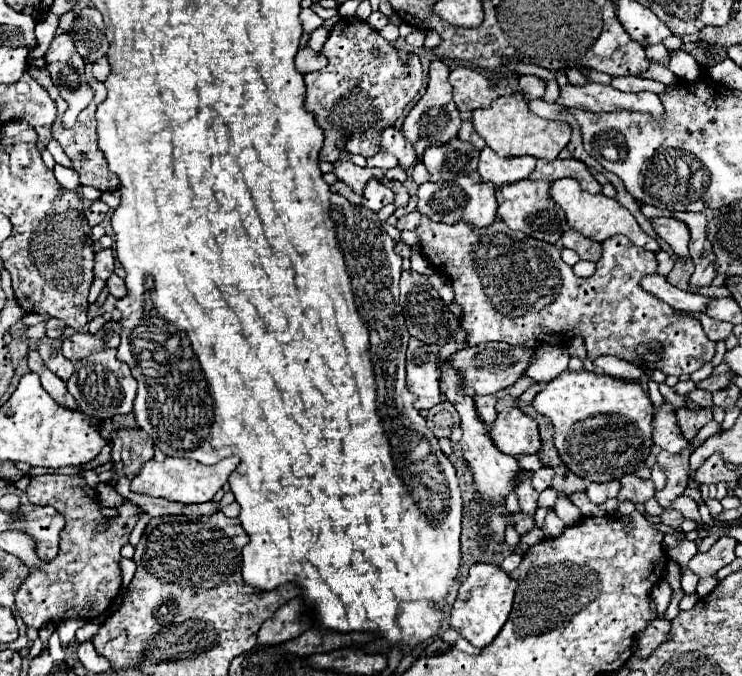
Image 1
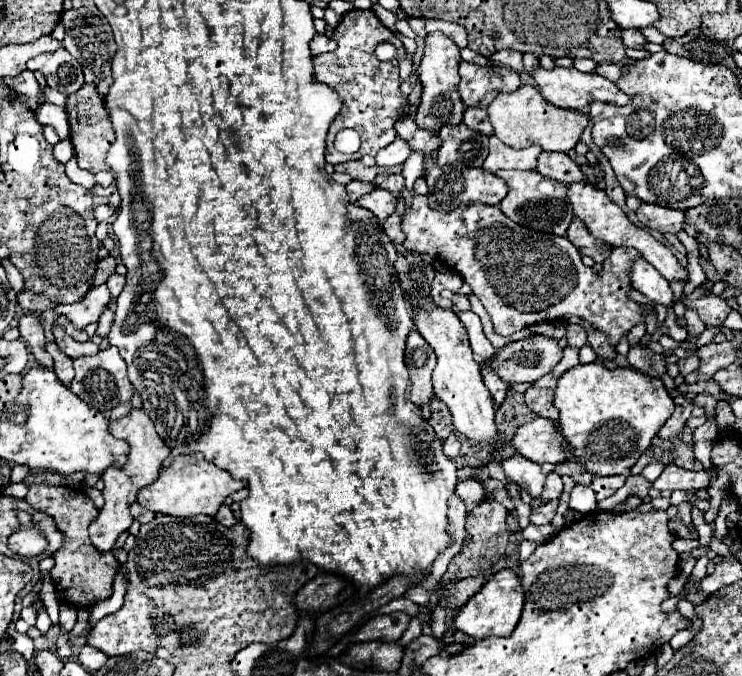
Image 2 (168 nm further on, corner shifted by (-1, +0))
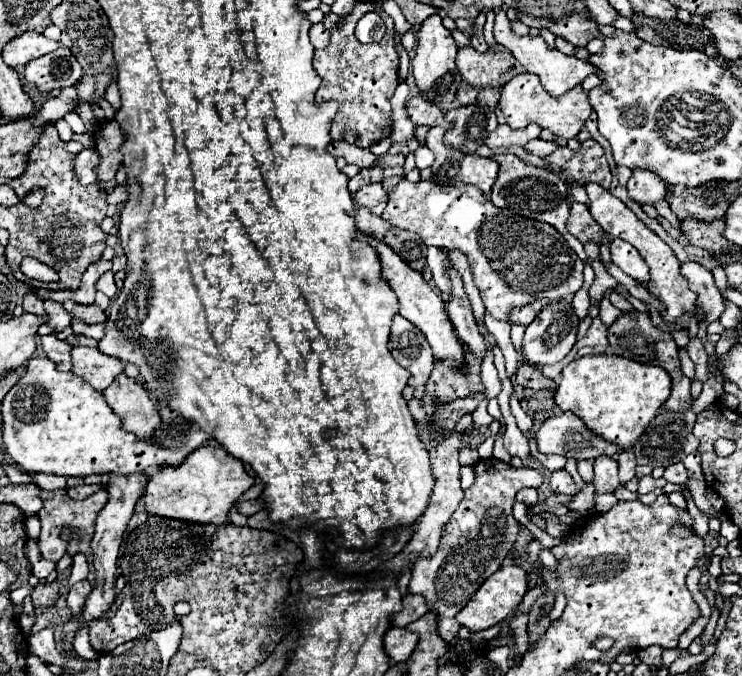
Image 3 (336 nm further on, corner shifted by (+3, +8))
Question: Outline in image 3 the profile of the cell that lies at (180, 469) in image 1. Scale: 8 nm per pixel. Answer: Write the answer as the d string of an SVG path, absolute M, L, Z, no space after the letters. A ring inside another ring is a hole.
M209 443L191 453L179 467L163 467L149 477L145 487L145 511L149 515L189 523L225 525L231 521L229 509L253 485L255 479L247 475L243 461L231 457L219 443Z

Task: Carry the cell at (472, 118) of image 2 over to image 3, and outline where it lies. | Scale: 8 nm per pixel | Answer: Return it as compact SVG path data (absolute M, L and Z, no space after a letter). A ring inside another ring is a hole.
M463 83L461 87L459 87L459 91L457 91L457 103L459 105L469 105L471 101L475 101L475 97L477 97L477 91L475 91L475 87L471 87L471 85L467 85L467 83Z

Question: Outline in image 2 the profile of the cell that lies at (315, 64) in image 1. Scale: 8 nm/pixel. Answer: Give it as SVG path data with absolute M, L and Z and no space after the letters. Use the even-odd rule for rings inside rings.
M317 35L313 41L311 41L311 51L313 55L323 55L323 53L329 53L329 51L335 51L335 41L325 37L325 35Z

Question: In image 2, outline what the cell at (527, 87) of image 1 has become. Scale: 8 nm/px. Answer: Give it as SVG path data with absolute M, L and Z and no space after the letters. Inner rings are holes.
M506 49L499 50L491 57L489 57L489 59L494 63L501 63L502 65L509 67L517 72L522 72L524 70L522 58L522 53Z

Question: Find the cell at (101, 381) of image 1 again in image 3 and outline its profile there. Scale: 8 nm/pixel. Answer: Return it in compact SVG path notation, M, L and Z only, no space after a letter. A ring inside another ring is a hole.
M73 347L73 371L91 387L103 391L123 371L123 363L117 357L99 353L99 349Z

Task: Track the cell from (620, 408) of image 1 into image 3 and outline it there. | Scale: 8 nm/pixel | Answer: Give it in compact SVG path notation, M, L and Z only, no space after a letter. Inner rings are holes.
M585 355L563 369L555 403L561 411L571 411L581 417L591 431L627 449L659 413L669 393L669 375L659 367L619 355Z

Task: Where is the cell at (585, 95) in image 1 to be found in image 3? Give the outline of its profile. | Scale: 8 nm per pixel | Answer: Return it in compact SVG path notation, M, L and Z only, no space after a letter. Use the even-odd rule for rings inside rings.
M499 11L497 13L497 19L495 19L495 41L499 45L503 45L505 49L509 49L513 53L513 57L525 67L525 71L539 75L541 85L551 95L555 95L555 97L559 97L559 95L567 93L569 89L573 89L575 85L583 83L583 79L587 75L597 73L597 69L591 63L581 61L581 59L577 59L573 55L563 55L561 51L557 51L553 47L547 47L547 43L543 41L541 35L537 35L537 37L533 37L533 35L523 35L523 37L521 35L515 35L513 29L511 29L511 21L507 19L507 13L505 11Z

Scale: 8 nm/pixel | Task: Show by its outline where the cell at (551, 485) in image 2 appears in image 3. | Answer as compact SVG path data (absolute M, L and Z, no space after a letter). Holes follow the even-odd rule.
M559 469L559 471L553 471L553 473L551 473L549 487L551 487L555 493L563 493L563 495L577 495L577 493L579 493L579 487L573 483L571 475L569 475L565 469Z

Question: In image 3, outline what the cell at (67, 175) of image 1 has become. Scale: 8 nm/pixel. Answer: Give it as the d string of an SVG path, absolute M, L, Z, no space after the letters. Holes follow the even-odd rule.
M83 149L79 155L77 155L77 167L75 167L75 173L79 177L79 181L83 185L91 185L97 181L97 165L99 165L99 155L93 151L93 149Z

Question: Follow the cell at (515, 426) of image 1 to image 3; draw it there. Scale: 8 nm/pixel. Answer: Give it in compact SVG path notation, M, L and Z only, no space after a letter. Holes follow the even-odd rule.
M565 411L547 419L535 435L539 451L545 455L563 455L573 459L597 459L601 455L613 457L623 447L603 441L579 417Z

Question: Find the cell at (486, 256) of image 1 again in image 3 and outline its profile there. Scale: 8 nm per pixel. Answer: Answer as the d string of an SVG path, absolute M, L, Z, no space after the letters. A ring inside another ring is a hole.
M403 179L389 191L389 203L383 213L383 219L389 221L393 227L417 233L425 245L435 245L443 249L461 249L469 263L475 277L475 285L481 289L481 297L485 309L501 321L507 321L509 311L513 307L525 307L537 299L567 299L573 297L583 285L583 261L575 255L575 251L567 245L565 237L547 223L529 221L519 215L505 215L499 207L491 205L491 201L479 193L479 189L471 185L437 185L433 181L419 181L411 183Z

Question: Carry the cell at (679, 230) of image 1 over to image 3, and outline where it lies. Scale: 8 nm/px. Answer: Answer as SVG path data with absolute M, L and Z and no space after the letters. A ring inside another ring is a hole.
M635 169L631 179L627 181L627 191L631 195L631 199L635 199L637 203L655 203L665 199L667 195L667 185L663 183L663 179L647 169Z

